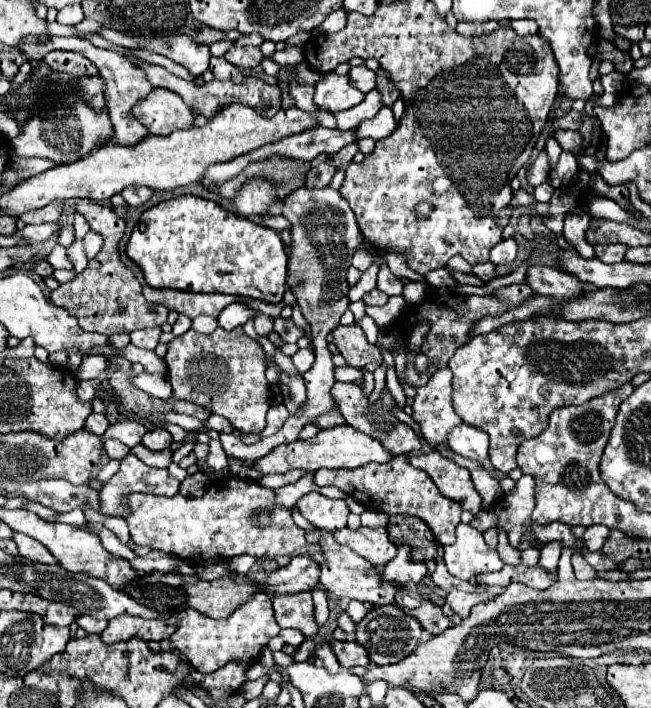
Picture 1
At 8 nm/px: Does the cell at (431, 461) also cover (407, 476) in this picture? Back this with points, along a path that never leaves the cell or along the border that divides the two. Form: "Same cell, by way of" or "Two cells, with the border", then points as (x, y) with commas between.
Two cells, with the border (410, 454), (408, 456), (409, 463), (413, 467), (428, 473), (428, 476), (432, 478), (432, 482), (441, 492), (441, 495), (448, 498)

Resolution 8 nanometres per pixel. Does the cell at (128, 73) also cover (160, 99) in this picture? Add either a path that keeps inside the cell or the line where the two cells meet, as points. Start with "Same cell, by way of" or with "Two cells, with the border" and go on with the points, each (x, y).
Two cells, with the border (150, 134), (149, 130), (145, 129), (143, 124), (133, 117), (132, 108), (140, 100), (148, 97), (155, 87)

